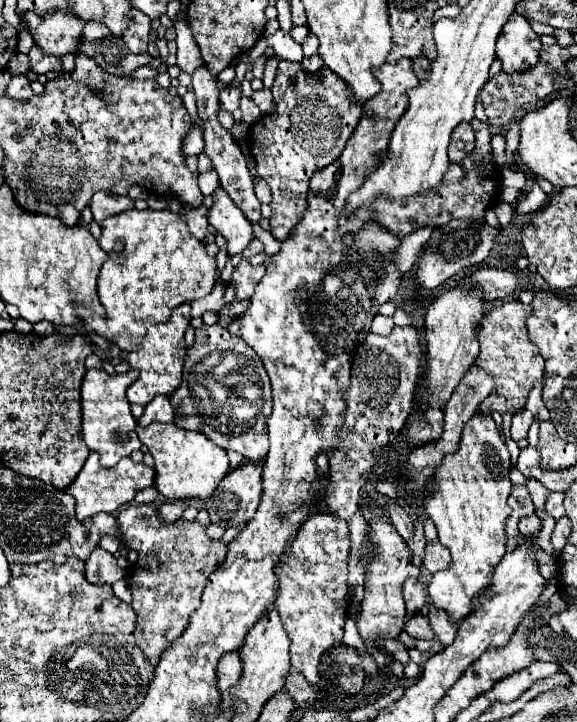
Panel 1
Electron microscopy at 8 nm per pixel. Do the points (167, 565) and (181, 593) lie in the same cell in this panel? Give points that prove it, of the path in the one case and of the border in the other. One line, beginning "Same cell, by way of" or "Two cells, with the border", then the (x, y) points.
Same cell, by way of (181, 574)

